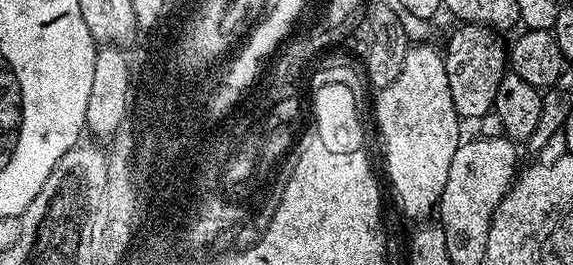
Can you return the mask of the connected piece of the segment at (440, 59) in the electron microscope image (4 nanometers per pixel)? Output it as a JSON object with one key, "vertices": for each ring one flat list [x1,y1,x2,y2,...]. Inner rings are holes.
{"vertices":[[424,45,409,46,402,61,402,73,379,89,375,96,376,127,384,146,384,171,396,194,396,207,408,219,424,221,437,210,450,161,460,148,462,134,460,114,450,101,450,81,446,81,444,56,439,50]]}

